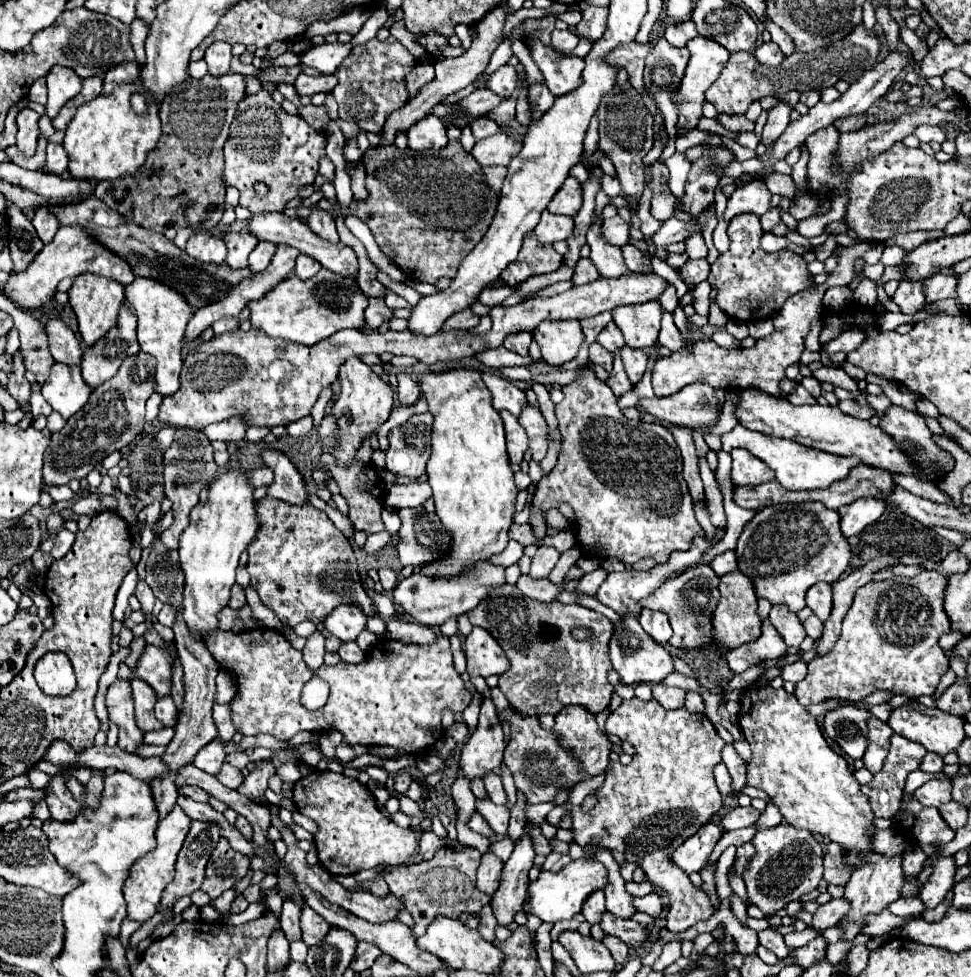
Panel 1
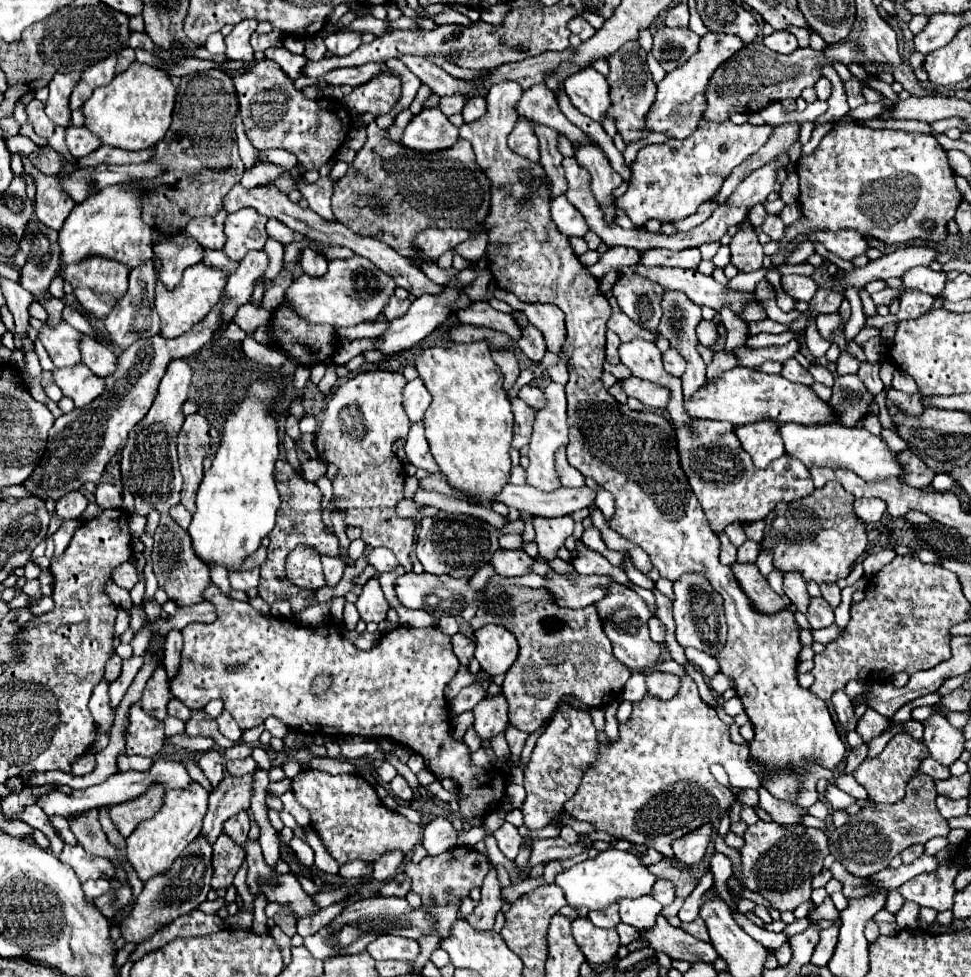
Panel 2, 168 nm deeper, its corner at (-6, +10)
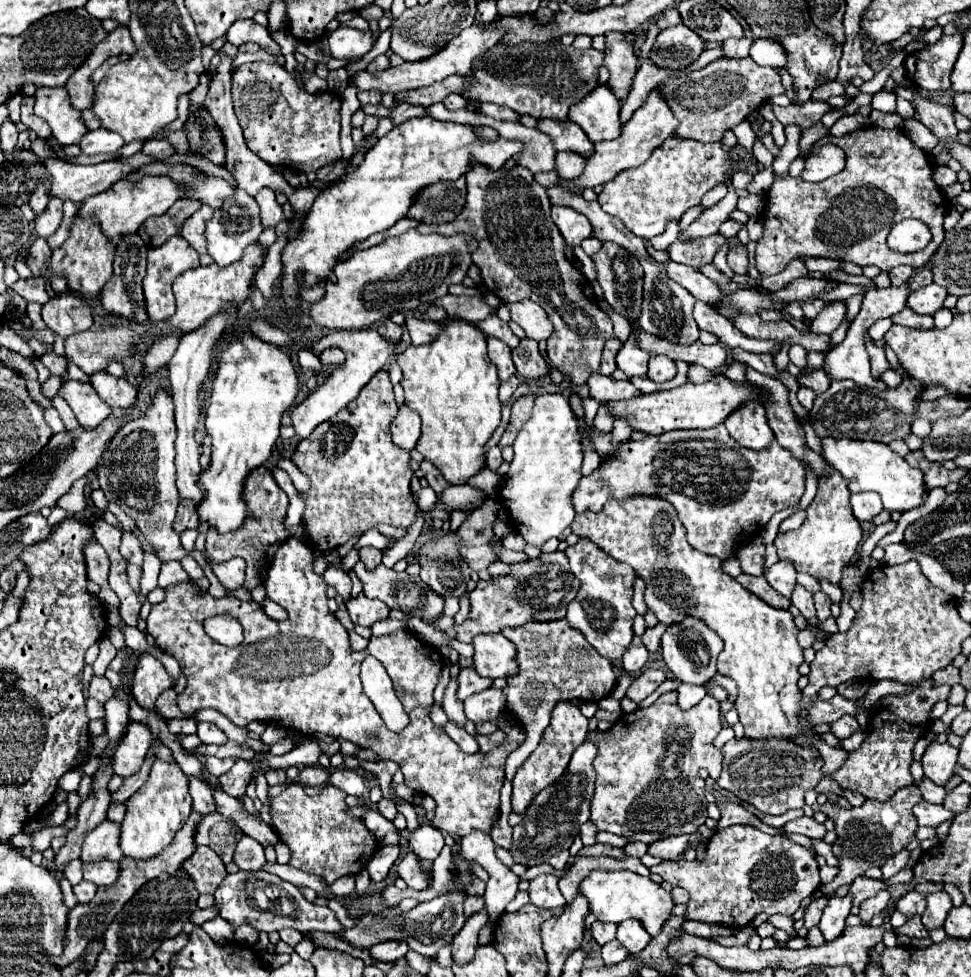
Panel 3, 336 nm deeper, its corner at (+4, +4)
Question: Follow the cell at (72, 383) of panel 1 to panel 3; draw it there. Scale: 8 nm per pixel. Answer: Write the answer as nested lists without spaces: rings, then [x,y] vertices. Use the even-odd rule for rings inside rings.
[[[64,381],[58,395],[70,405],[76,419],[84,427],[96,427],[104,417],[108,417],[110,407],[96,397],[96,391],[90,383],[82,381]]]

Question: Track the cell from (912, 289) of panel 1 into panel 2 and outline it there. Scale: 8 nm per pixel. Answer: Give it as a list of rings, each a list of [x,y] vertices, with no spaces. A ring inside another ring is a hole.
[[[906,291],[900,301],[900,311],[896,313],[898,319],[918,319],[926,311],[932,309],[934,297],[920,293],[920,291]]]

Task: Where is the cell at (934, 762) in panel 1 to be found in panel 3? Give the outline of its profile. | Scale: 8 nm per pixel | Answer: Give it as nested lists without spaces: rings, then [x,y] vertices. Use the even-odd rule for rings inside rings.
[[[924,777],[918,787],[920,787],[920,791],[922,791],[922,797],[924,797],[926,801],[930,801],[930,803],[942,803],[942,799],[944,799],[944,795],[946,795],[946,789],[944,789],[942,785],[932,783],[928,777]]]

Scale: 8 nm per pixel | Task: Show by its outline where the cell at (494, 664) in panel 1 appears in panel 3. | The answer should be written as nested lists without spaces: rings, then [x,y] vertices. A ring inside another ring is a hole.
[[[480,635],[474,637],[472,667],[482,677],[508,677],[516,669],[516,647],[504,635]]]

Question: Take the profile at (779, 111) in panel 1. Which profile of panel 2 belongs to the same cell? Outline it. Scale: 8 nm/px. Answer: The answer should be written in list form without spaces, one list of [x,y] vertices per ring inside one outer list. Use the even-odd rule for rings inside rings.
[[[702,121],[698,123],[694,135],[682,141],[668,139],[666,143],[648,145],[640,149],[632,161],[632,179],[628,181],[626,193],[616,199],[616,205],[638,227],[646,225],[650,219],[658,219],[660,223],[686,219],[694,215],[706,199],[718,193],[718,187],[722,187],[726,181],[726,175],[730,175],[730,171],[752,153],[756,153],[768,141],[770,133],[770,125],[752,127],[750,123],[734,125],[732,121]]]

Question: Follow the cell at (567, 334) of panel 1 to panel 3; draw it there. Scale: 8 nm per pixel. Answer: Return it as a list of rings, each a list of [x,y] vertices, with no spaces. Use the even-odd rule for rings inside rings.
[[[530,299],[518,301],[518,303],[506,303],[510,307],[510,317],[524,329],[526,337],[536,341],[546,341],[552,335],[552,323],[548,321],[548,315],[540,305],[536,305]]]

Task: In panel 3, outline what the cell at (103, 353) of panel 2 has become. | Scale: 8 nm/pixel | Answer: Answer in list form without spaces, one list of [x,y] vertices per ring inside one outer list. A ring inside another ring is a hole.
[[[98,371],[90,375],[90,383],[96,389],[96,393],[110,405],[110,407],[126,407],[134,409],[138,405],[136,401],[136,387],[130,385],[126,379],[114,377],[106,371]]]

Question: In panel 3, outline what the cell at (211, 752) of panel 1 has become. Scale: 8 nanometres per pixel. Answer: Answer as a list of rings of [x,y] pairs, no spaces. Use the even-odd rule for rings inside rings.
[[[190,777],[190,795],[194,799],[194,811],[198,813],[214,813],[216,811],[216,801],[214,801],[214,793],[208,781],[200,779],[200,777]]]

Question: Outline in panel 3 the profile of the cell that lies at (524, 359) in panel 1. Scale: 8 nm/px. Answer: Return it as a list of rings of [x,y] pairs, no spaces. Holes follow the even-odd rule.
[[[412,317],[406,321],[406,325],[408,325],[408,333],[410,333],[410,339],[412,339],[412,345],[432,343],[440,335],[440,331],[442,331],[440,323],[412,319]]]

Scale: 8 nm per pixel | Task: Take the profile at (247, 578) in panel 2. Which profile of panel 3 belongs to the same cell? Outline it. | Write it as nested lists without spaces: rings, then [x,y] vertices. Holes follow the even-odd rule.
[[[234,557],[226,563],[214,563],[212,565],[214,575],[218,577],[218,581],[228,589],[234,591],[238,587],[244,585],[244,571],[246,571],[246,561],[240,557]]]

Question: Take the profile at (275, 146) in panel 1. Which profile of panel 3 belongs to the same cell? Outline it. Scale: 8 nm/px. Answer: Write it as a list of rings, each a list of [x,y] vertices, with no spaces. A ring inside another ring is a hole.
[[[248,63],[238,67],[232,73],[232,99],[234,113],[240,119],[246,145],[260,159],[278,167],[294,167],[302,173],[316,173],[322,165],[340,161],[340,97],[328,91],[322,93],[306,93],[296,87],[296,83],[284,73],[282,65],[276,63]]]

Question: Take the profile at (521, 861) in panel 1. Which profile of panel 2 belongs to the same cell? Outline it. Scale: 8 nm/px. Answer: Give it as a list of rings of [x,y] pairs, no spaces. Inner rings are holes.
[[[560,707],[552,723],[536,741],[532,757],[524,767],[526,801],[522,805],[522,813],[526,827],[538,829],[548,825],[548,821],[562,809],[566,799],[570,799],[570,795],[574,795],[578,789],[582,773],[596,759],[596,749],[598,739],[590,713],[574,707]]]

